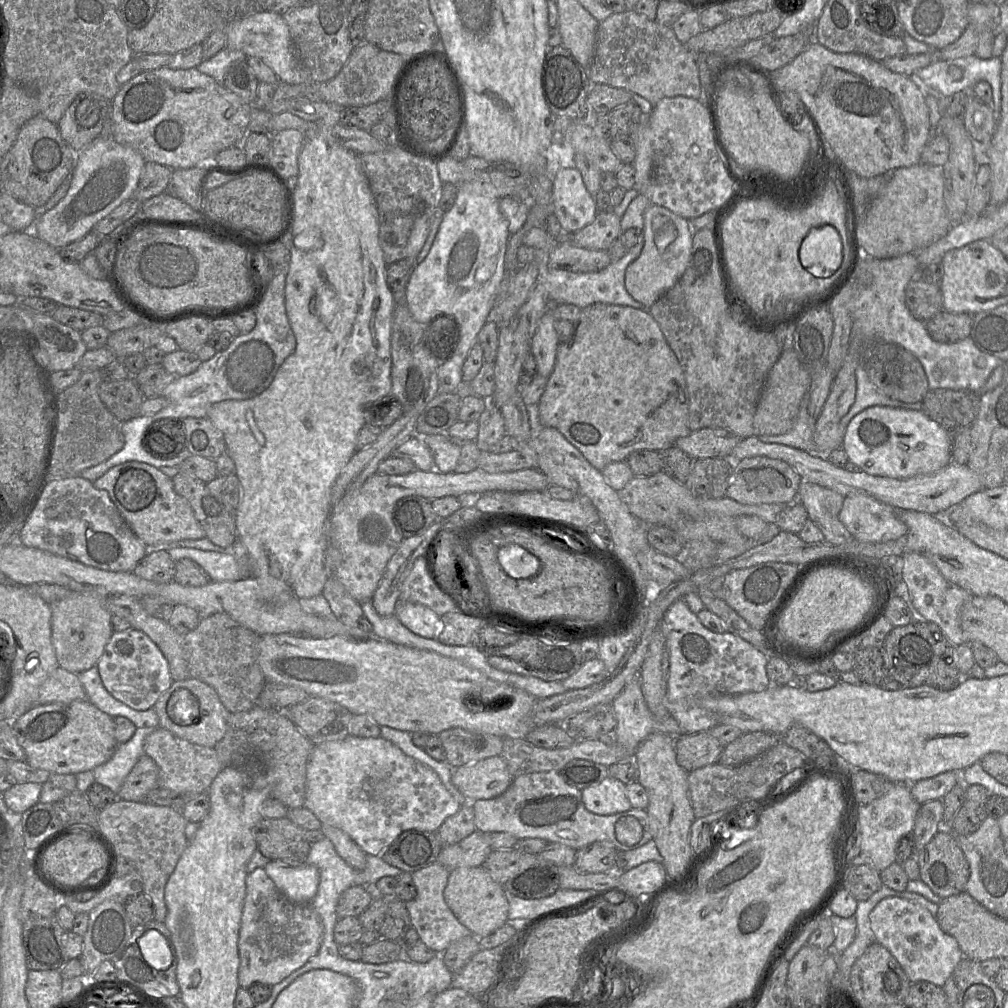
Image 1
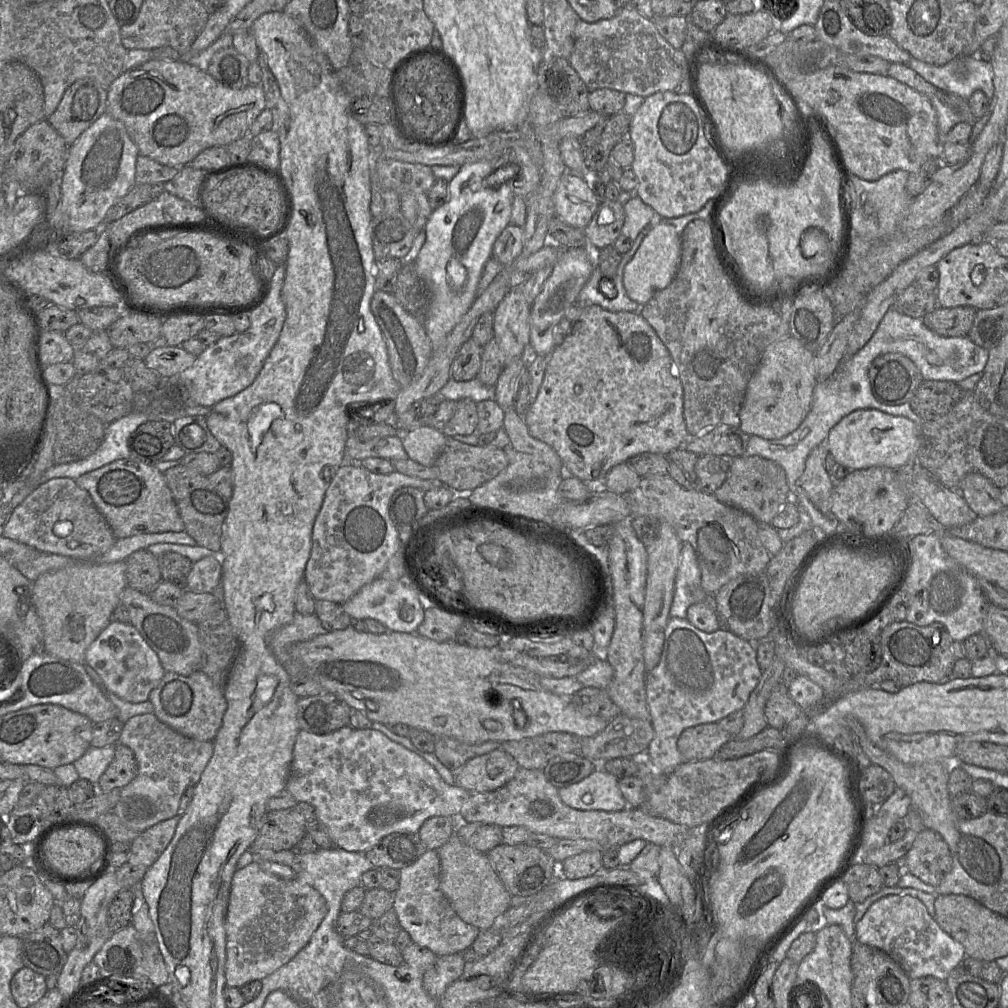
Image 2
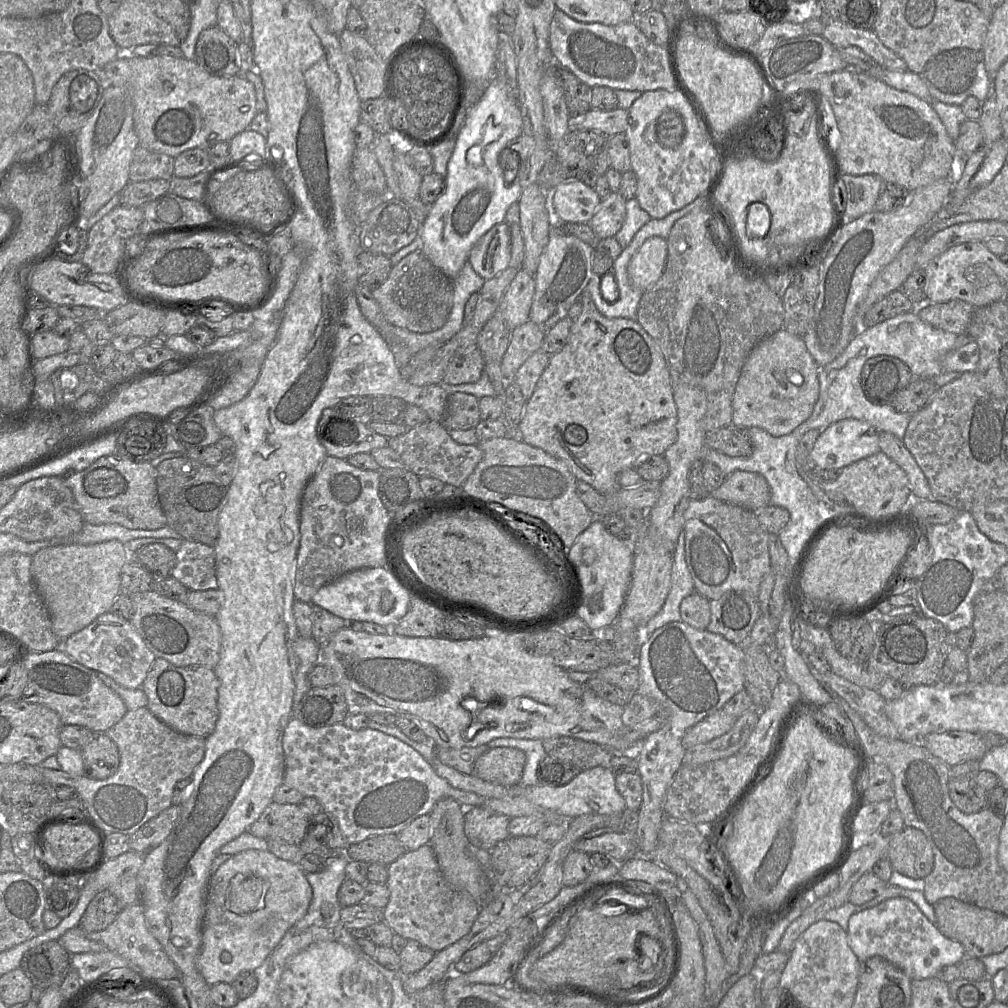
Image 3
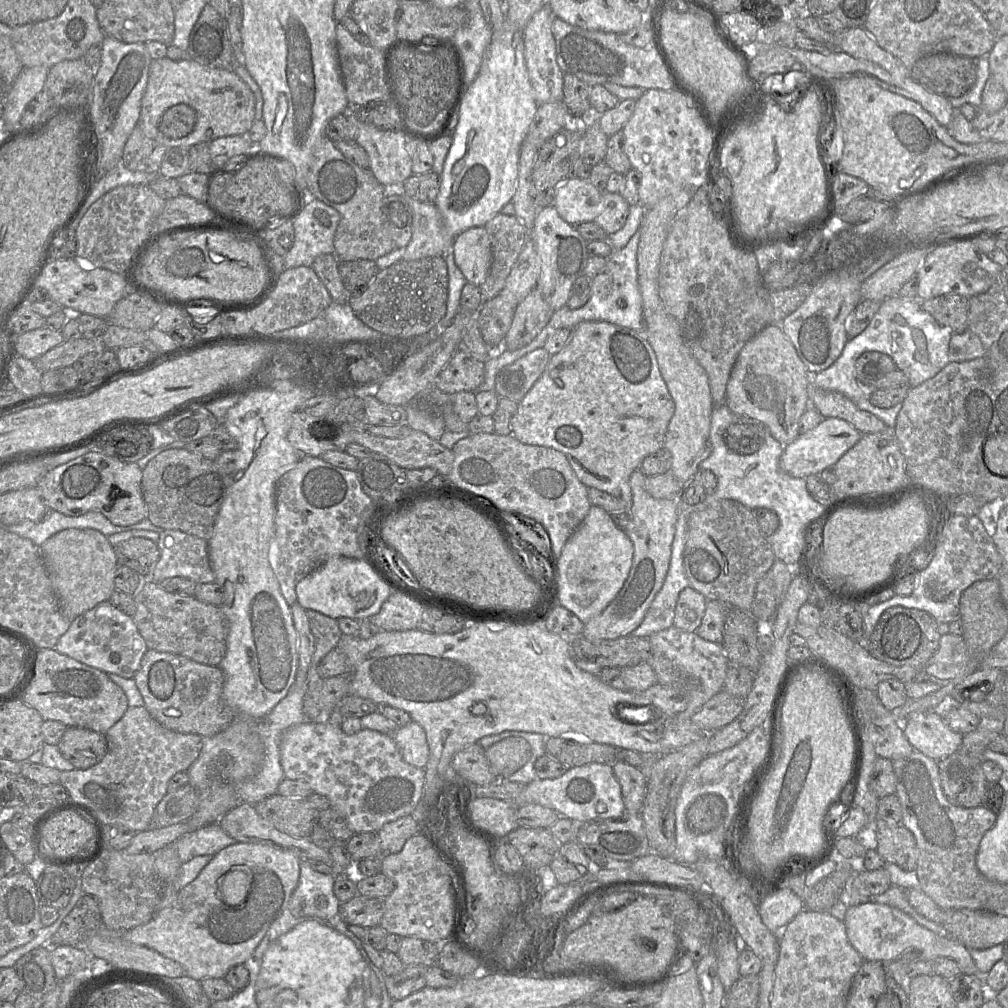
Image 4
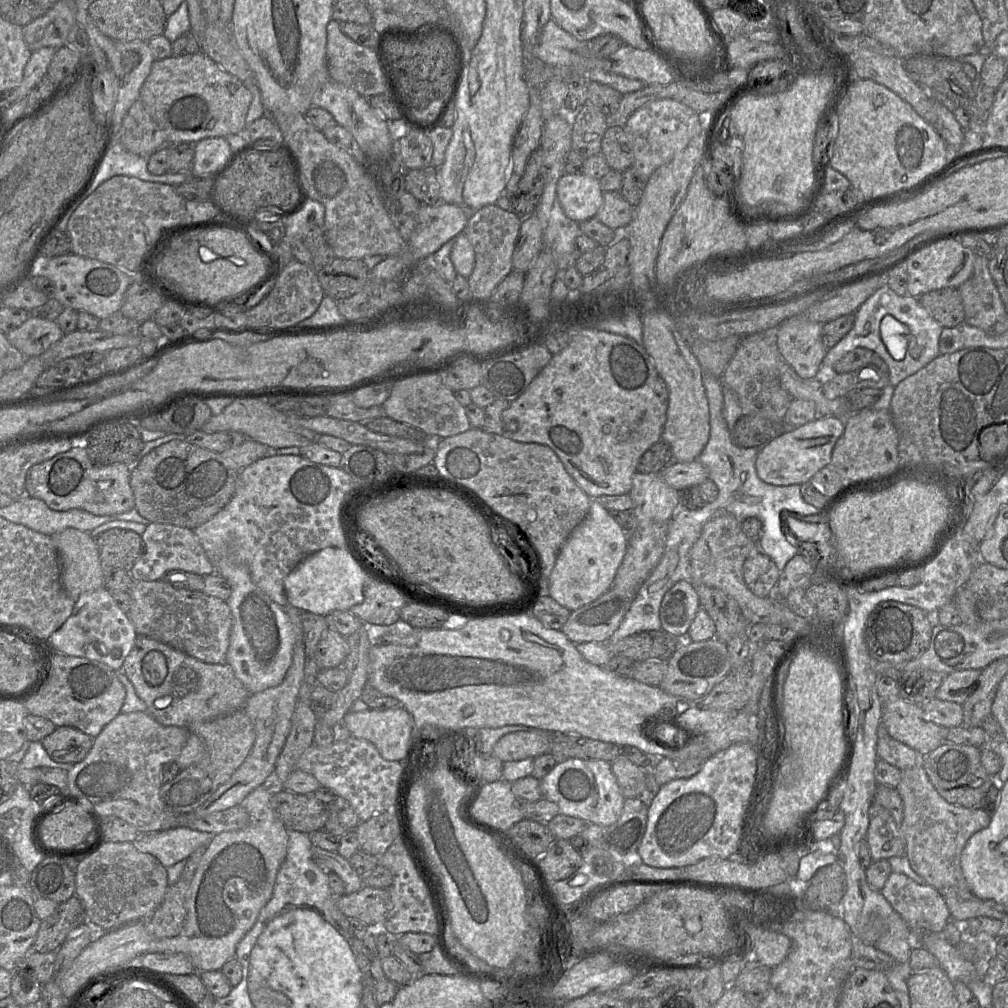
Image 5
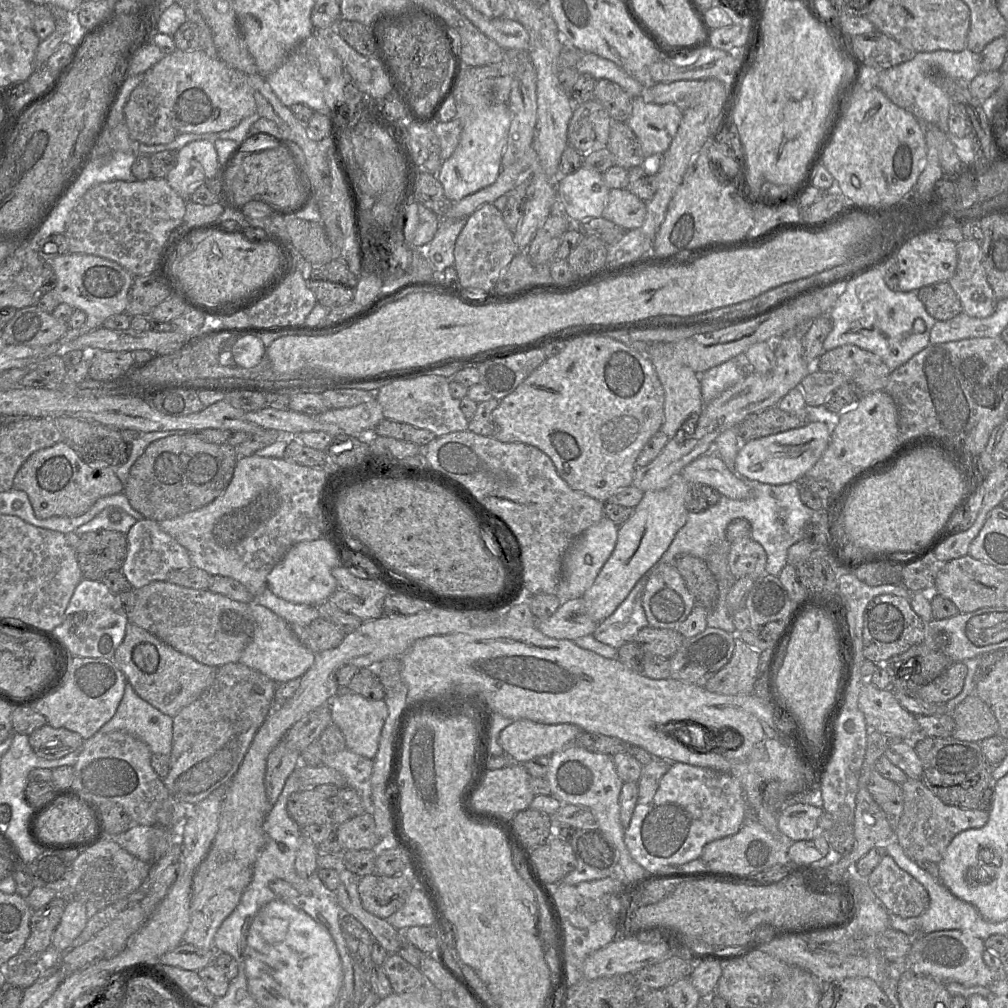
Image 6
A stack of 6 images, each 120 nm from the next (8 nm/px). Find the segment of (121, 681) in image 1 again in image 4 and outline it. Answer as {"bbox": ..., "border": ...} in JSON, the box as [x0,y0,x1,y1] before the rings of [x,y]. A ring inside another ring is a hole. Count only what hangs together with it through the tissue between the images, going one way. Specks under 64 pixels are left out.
{"bbox":[54,600,149,678],"border":[[[109,600],[99,603],[75,618],[54,649],[107,674],[133,678],[149,648],[133,618],[117,609]]]}

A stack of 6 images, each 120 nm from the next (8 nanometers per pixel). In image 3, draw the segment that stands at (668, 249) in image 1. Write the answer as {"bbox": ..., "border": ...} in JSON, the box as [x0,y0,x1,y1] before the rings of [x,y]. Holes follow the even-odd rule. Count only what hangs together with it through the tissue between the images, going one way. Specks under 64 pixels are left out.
{"bbox":[628,236,667,292],"border":[[[659,236],[647,239],[628,264],[631,284],[644,292],[651,289],[664,272],[667,254],[667,239]]]}

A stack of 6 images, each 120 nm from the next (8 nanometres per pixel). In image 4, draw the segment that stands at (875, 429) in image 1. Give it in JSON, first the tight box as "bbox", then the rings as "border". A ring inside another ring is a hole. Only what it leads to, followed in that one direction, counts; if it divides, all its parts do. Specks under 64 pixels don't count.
{"bbox":[779,418,862,479],"border":[[[825,418],[814,429],[800,434],[794,441],[784,446],[779,466],[782,471],[794,478],[806,479],[809,475],[820,474],[833,467],[862,437],[862,433],[845,420]]]}

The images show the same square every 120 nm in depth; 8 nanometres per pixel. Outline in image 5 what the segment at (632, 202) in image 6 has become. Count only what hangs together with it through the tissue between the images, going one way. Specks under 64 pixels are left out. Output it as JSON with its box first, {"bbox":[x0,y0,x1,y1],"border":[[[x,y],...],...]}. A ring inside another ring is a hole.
{"bbox":[595,191,634,229],"border":[[[619,191],[603,192],[603,204],[595,217],[611,229],[625,228],[634,218],[634,207]]]}

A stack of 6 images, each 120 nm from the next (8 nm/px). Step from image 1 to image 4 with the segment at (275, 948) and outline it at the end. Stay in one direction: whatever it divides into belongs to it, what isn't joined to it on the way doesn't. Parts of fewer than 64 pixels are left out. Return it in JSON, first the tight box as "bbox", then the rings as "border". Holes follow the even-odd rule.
{"bbox":[122,841,300,980],"border":[[[236,841],[216,853],[188,885],[176,890],[168,884],[168,894],[155,916],[142,925],[122,931],[122,937],[175,960],[183,967],[186,976],[196,980],[224,978],[231,967],[243,964],[252,955],[272,923],[287,908],[299,882],[300,861],[290,850]]]}

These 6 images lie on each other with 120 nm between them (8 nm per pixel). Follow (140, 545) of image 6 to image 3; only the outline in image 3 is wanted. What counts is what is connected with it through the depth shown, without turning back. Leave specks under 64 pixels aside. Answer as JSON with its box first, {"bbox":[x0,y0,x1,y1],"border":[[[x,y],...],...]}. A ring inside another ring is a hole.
{"bbox":[170,539,218,590],"border":[[[181,539],[176,553],[176,565],[170,577],[177,579],[189,590],[218,589],[214,546]]]}

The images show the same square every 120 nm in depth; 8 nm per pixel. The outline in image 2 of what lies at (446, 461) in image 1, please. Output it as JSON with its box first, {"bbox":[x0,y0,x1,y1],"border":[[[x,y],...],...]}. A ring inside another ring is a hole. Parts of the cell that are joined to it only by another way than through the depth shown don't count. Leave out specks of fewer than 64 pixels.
{"bbox":[402,426,446,466],"border":[[[423,426],[403,433],[402,443],[409,459],[432,466],[444,450],[446,436],[442,430]]]}

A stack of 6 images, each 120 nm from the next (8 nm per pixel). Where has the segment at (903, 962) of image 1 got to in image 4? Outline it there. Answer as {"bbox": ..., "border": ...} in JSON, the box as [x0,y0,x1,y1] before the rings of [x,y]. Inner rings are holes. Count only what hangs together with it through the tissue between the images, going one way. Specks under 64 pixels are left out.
{"bbox":[844,902,978,974],"border":[[[874,902],[850,906],[844,924],[849,942],[864,961],[895,960],[906,950],[917,950],[920,961],[930,961],[937,957],[951,958],[958,964],[961,973],[978,974],[967,947],[946,934],[936,934],[920,926],[897,908]]]}

